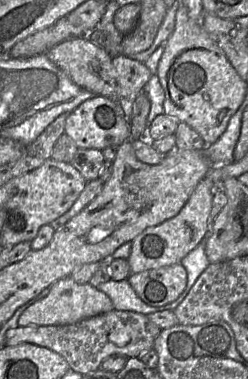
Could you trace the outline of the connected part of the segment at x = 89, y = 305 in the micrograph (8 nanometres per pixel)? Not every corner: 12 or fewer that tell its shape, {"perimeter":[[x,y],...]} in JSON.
{"perimeter":[[70,276],[50,286],[18,325],[74,324],[114,309],[107,294]]}

